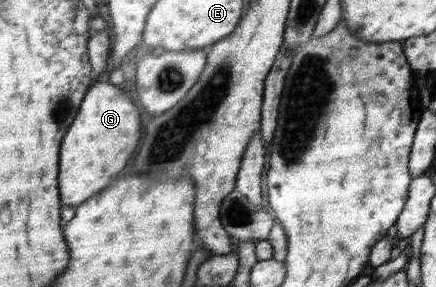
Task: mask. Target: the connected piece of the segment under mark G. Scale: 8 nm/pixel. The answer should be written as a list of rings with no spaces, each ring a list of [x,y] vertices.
[[[107,79],[89,88],[80,108],[81,116],[77,116],[73,128],[69,128],[69,136],[65,136],[65,144],[61,144],[61,204],[65,206],[79,206],[83,200],[109,186],[113,176],[125,168],[127,160],[135,152],[135,146],[139,142],[137,138],[141,138],[141,122],[137,108],[125,94],[121,94],[113,84],[109,84]]]

